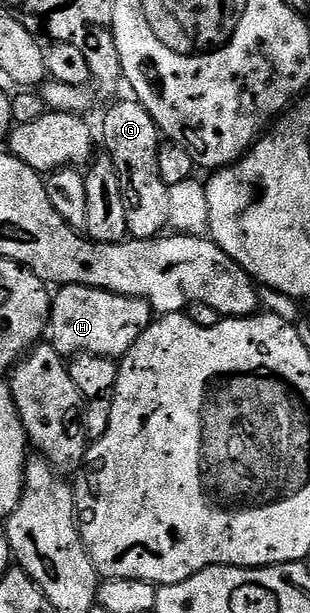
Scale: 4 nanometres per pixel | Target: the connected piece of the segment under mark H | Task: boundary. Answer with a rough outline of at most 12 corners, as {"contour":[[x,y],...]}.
{"contour":[[88,285],[51,298],[45,337],[65,359],[122,359],[147,301]]}

